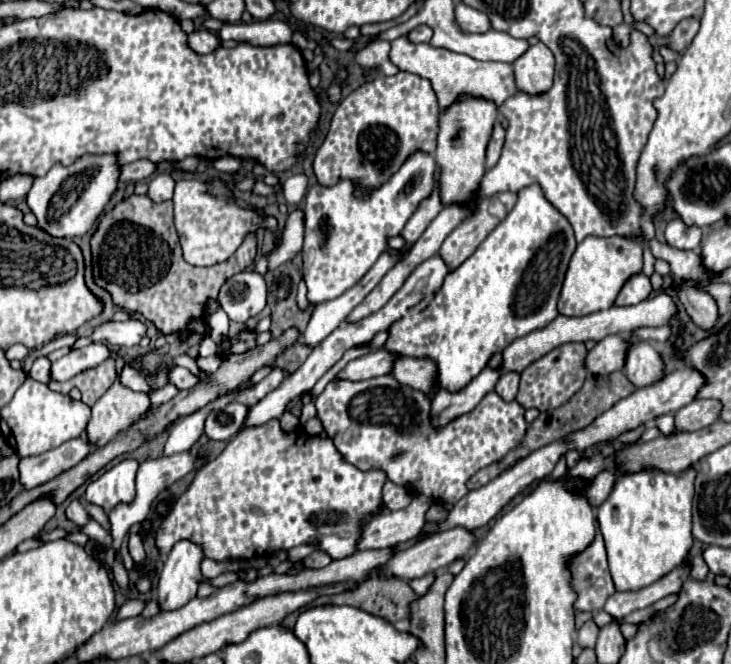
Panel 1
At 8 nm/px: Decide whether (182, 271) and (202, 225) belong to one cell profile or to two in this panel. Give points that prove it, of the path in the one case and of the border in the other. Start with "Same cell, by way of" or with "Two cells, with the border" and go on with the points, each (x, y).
Two cells, with the border (171, 201), (173, 202), (173, 221), (179, 236), (183, 257), (192, 266), (208, 267), (225, 262), (238, 250), (244, 238), (250, 232), (256, 233)

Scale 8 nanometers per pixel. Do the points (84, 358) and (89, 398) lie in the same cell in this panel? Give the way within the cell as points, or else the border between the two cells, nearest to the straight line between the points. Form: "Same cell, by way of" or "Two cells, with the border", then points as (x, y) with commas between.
Two cells, with the border (68, 384), (76, 374), (80, 374), (80, 372), (90, 368), (95, 368), (111, 357)

